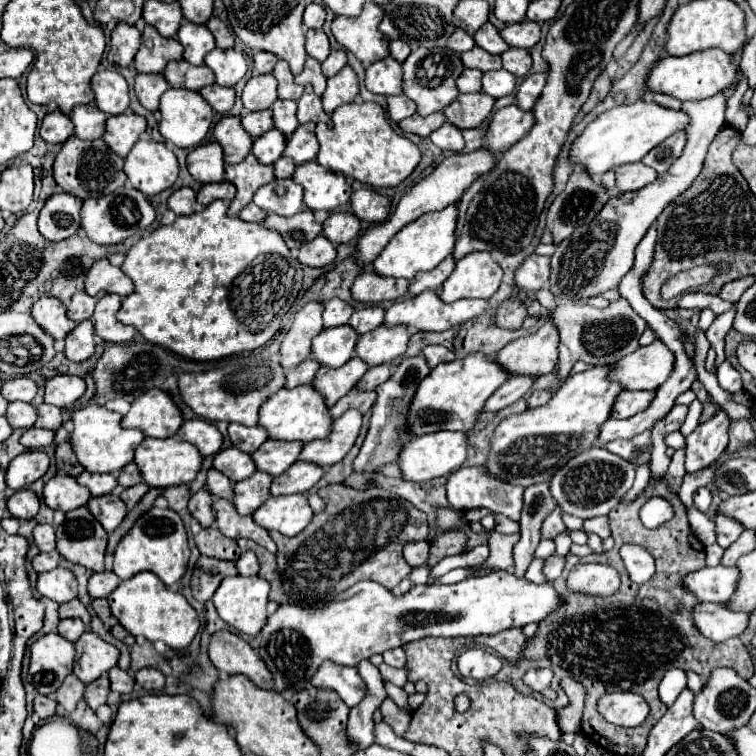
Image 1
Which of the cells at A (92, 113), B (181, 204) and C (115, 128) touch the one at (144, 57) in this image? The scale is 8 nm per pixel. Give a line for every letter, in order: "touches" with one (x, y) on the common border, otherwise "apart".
A: apart
B: apart
C: apart

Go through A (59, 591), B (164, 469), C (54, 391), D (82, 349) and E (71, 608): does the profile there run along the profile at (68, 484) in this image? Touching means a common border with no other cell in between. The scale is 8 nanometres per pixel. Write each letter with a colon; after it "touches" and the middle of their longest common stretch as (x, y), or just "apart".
A: apart
B: apart
C: apart
D: apart
E: apart

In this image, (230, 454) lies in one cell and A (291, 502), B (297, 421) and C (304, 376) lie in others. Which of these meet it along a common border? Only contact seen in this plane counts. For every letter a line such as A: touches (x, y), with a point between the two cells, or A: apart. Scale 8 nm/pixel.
A: apart
B: apart
C: apart

